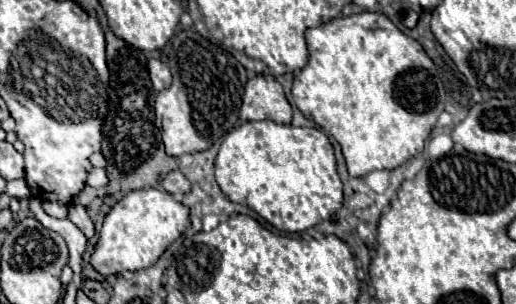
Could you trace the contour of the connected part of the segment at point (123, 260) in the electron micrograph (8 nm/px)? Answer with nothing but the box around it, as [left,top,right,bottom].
[91,188,189,274]

